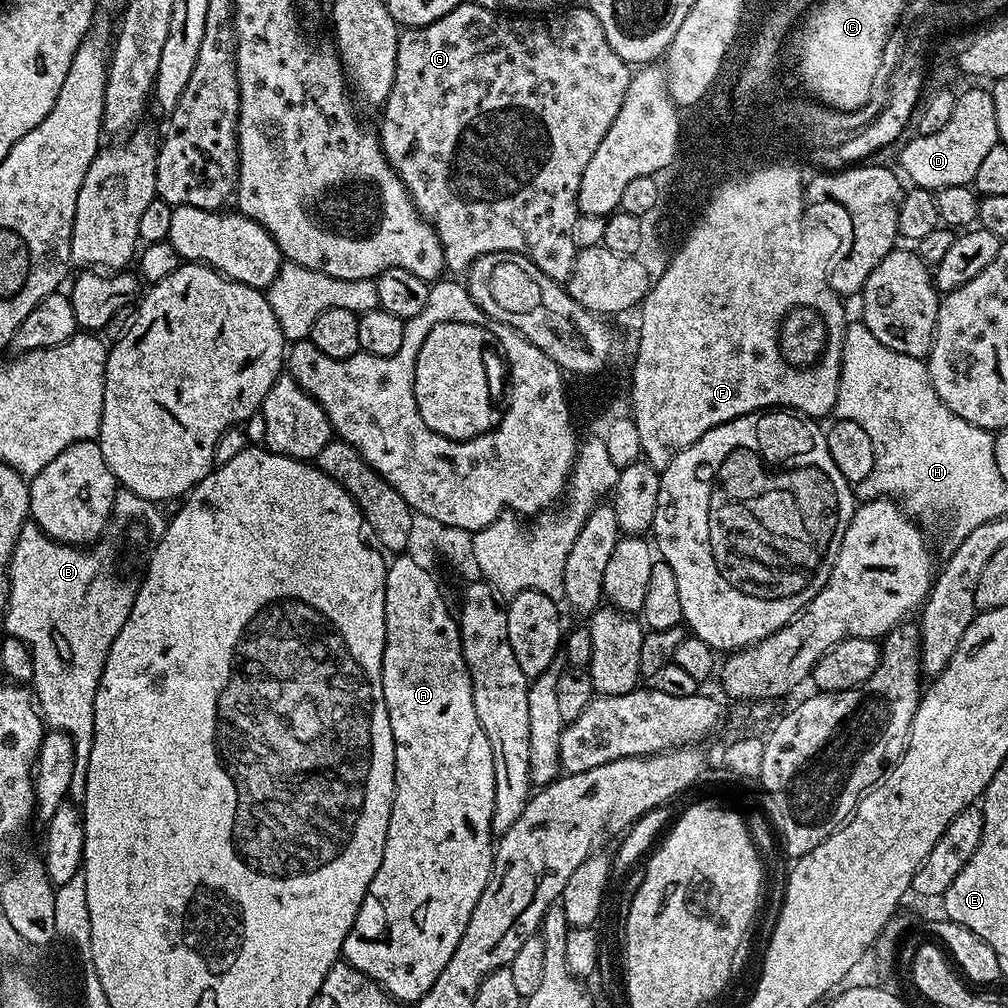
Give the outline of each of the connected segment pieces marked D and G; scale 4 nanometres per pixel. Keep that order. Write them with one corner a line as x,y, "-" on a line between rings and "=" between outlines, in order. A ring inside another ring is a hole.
972,88
956,97
954,114
938,134
913,135
913,140
900,152
903,175
912,179
917,188
939,190
946,186
971,185
978,174
978,166
986,153
994,150
999,141
998,118
994,114
994,98
985,88
=
462,2
457,8
450,10
450,14
442,14
442,18
430,22
424,28
404,28
401,31
400,41
398,42
398,62
394,70
394,86
390,90
388,101
382,105
384,121
380,124
378,139
384,149
385,158
392,163
393,170
400,175
400,181
404,183
406,190
411,194
412,200
416,204
416,209
420,211
420,215
425,220
434,225
438,238
444,247
444,266
449,273
467,273
468,269
471,268
478,258
482,258
486,254
494,254
495,252
522,254
526,258
530,258
530,262
534,262
534,266
538,266
538,270
542,270
542,274
546,274
551,280
567,281
569,274
574,270
578,249
572,235
574,234
576,217
581,215
580,207
578,206
578,186
582,186
582,174
586,174
586,165
590,163
590,158
594,158
594,150
598,150
602,138
606,138
606,130
610,130
610,126
614,126
614,118
618,118
618,110
622,110
622,102
626,98
626,90
632,81
633,69
622,58
618,58
618,54
614,54
610,42
606,42
606,34
602,30
602,22
598,22
596,15
587,6
568,8
565,12
559,12
557,11
555,14
505,14
500,10
483,8
474,2

